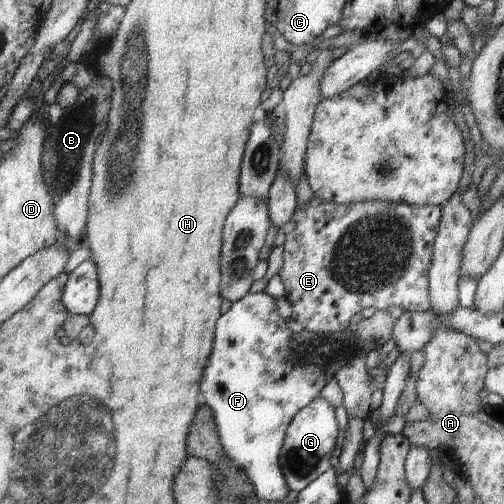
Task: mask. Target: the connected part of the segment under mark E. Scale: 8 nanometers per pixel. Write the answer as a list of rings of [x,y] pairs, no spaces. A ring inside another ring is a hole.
[[[311,196],[306,203],[295,204],[290,219],[294,228],[285,234],[282,264],[276,273],[284,286],[283,296],[291,304],[292,318],[306,331],[341,332],[352,324],[351,316],[363,308],[385,311],[387,307],[399,306],[404,311],[429,310],[426,272],[439,218],[439,206],[409,206],[405,202],[363,200],[335,204]]]

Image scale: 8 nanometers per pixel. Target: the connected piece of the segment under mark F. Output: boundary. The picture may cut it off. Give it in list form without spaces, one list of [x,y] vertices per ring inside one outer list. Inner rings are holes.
[[[265,291],[250,293],[247,292],[241,299],[232,302],[228,310],[219,316],[217,320],[217,328],[215,328],[215,338],[213,342],[213,350],[207,360],[207,366],[203,372],[203,380],[199,384],[199,392],[201,394],[201,403],[207,405],[212,412],[213,420],[215,421],[216,431],[225,454],[229,456],[231,460],[239,468],[247,474],[249,482],[253,484],[253,490],[255,490],[255,496],[257,499],[267,500],[267,502],[281,502],[283,497],[287,494],[288,488],[281,472],[279,472],[279,465],[277,464],[277,456],[279,456],[279,450],[283,444],[285,438],[285,432],[287,425],[291,422],[291,418],[295,416],[296,412],[299,412],[300,408],[307,406],[315,397],[319,396],[319,391],[323,388],[323,385],[330,379],[325,376],[325,372],[321,370],[313,370],[309,368],[307,364],[297,364],[297,360],[291,356],[291,348],[289,348],[289,340],[293,333],[285,326],[286,321],[277,314],[275,310],[275,300],[269,296]]]

